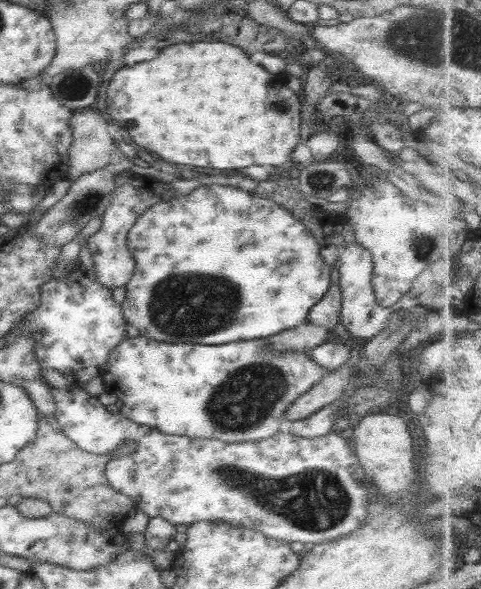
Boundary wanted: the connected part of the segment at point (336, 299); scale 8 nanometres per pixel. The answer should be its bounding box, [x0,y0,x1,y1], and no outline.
[306,283,341,332]

